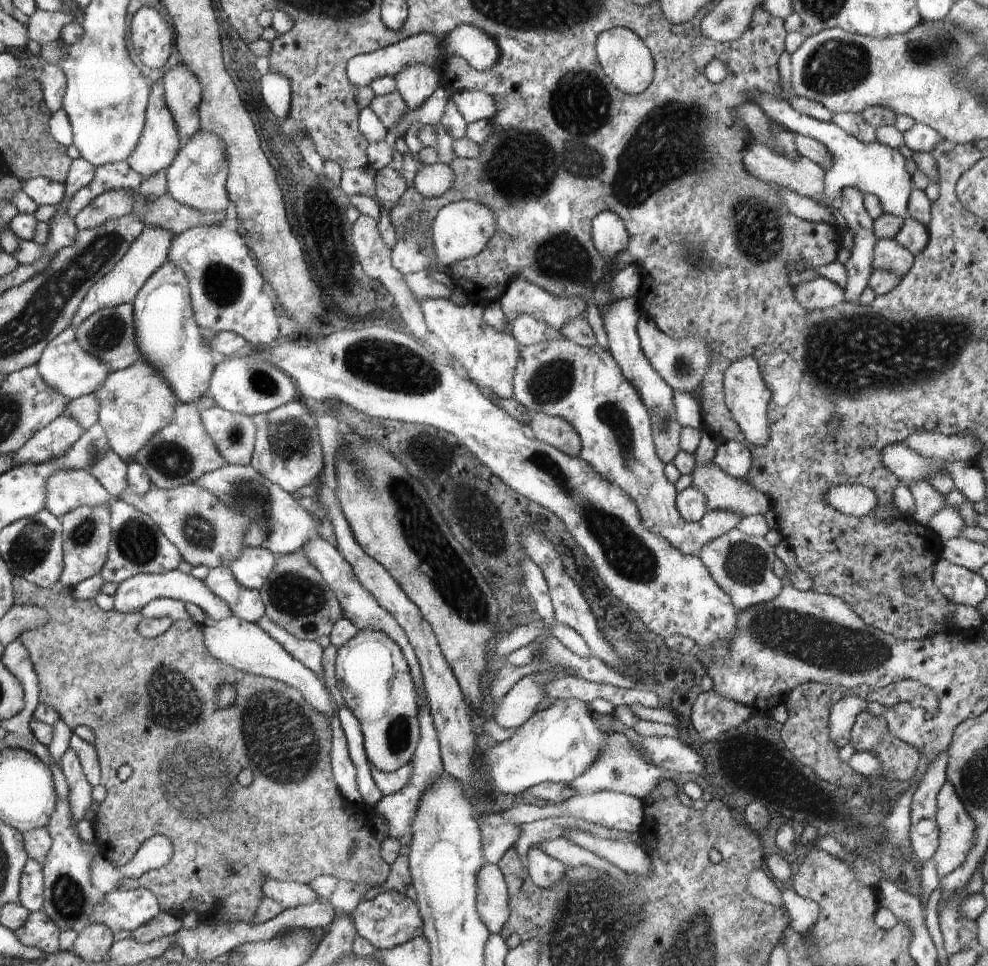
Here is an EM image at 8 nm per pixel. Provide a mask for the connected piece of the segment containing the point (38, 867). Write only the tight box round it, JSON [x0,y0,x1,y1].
[20,858,44,911]

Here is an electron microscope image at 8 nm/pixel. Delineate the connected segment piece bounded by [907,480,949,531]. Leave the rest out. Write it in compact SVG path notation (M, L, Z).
M920 480L914 484L908 482L907 488L915 500L916 507L914 514L910 517L911 522L917 525L921 531L926 531L932 514L936 514L942 508L949 506L946 502L946 496L932 488L928 482L920 482Z

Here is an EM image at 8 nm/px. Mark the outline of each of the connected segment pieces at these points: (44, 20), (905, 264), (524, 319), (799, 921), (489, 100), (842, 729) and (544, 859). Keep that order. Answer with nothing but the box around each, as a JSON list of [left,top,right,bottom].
[[28,7,72,46],[874,238,915,276],[510,314,564,346],[782,890,820,936],[451,91,496,124],[828,695,868,747],[526,848,566,890]]

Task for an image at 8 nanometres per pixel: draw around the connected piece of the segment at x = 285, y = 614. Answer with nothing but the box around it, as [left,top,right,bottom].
[259,551,344,641]

